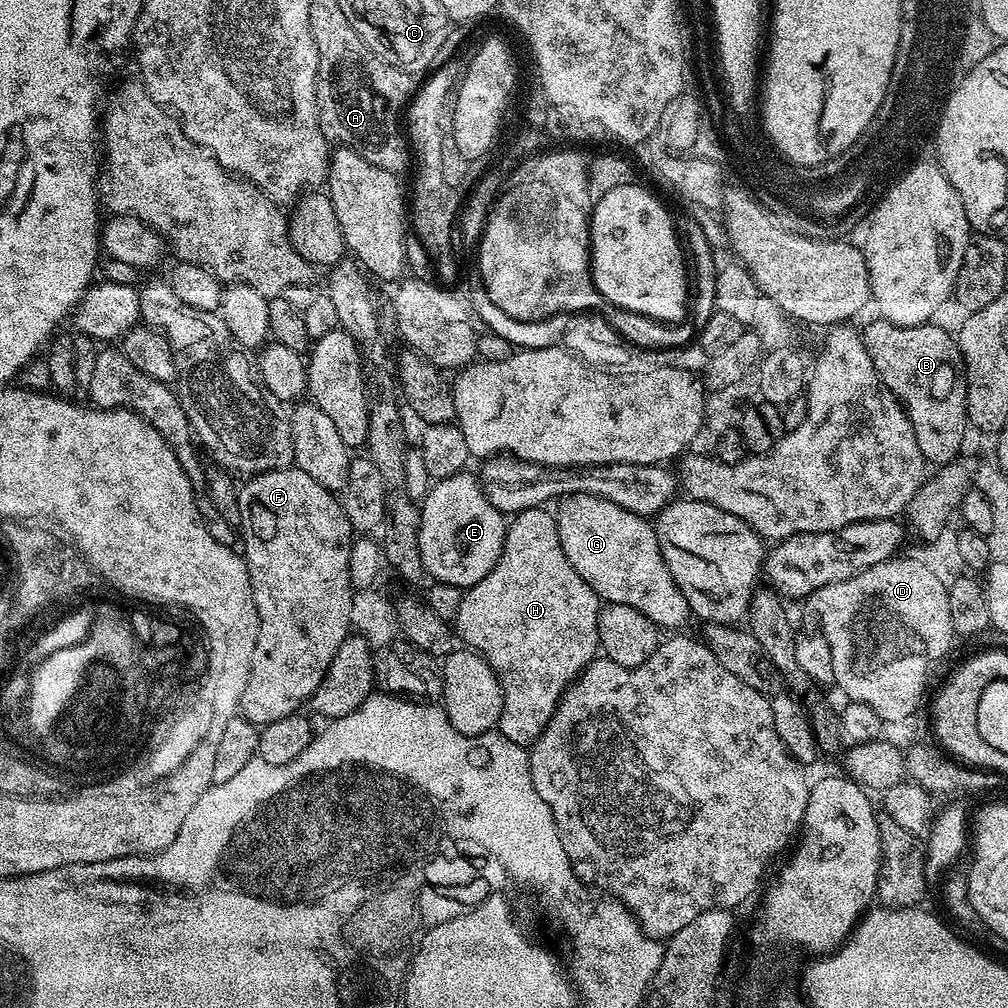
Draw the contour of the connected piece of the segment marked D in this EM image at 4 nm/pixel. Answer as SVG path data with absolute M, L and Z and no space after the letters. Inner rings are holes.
M900 559L870 566L845 581L822 586L810 596L812 608L820 619L819 631L830 646L835 687L841 688L849 701L865 703L883 717L904 716L913 704L926 696L932 667L951 650L954 641L948 584L940 581L939 574L930 565L920 560Z

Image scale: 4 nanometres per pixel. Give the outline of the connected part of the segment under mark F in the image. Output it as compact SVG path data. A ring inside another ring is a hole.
M295 466L275 468L245 479L239 489L241 510L239 539L244 540L242 559L248 564L250 586L258 610L258 642L250 678L240 699L239 715L263 726L278 718L295 716L309 703L328 671L339 646L353 627L350 554L354 533L337 493L326 490L310 474Z

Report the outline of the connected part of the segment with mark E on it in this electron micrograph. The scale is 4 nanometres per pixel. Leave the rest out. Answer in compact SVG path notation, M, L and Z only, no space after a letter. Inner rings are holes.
M468 470L454 473L450 477L437 479L429 487L427 496L419 505L420 529L418 530L418 548L421 551L421 560L424 571L438 584L449 584L461 590L475 586L498 562L504 549L504 539L508 529L506 516L496 509L485 495L484 486Z

